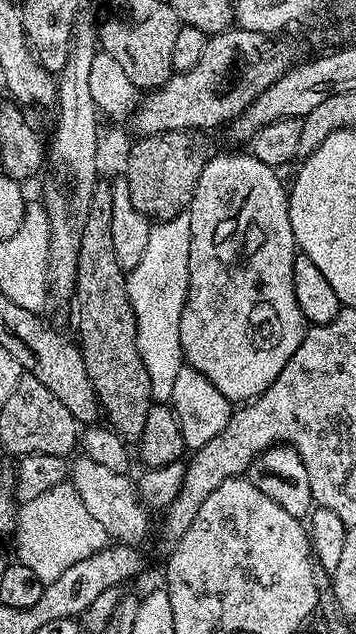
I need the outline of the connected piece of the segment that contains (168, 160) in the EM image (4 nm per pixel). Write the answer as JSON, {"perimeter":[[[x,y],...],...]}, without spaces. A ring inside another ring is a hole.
{"perimeter":[[[187,131],[147,135],[133,144],[126,160],[126,175],[131,203],[155,221],[172,219],[187,211],[192,203],[201,168],[206,160]]]}

